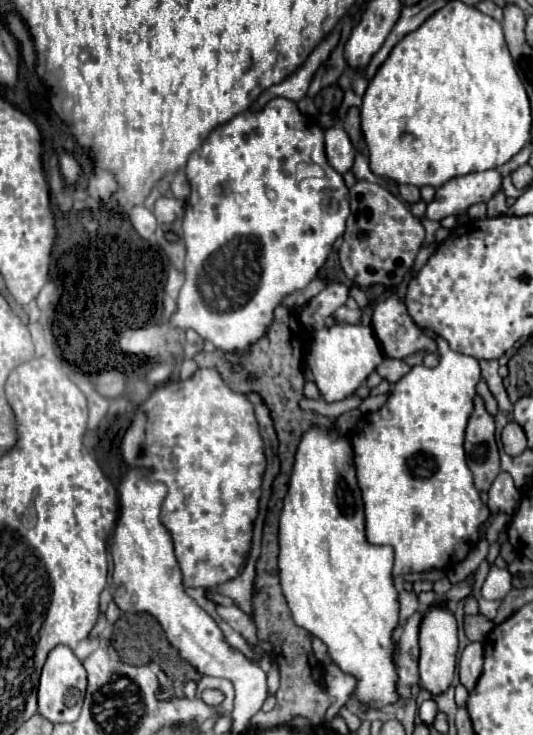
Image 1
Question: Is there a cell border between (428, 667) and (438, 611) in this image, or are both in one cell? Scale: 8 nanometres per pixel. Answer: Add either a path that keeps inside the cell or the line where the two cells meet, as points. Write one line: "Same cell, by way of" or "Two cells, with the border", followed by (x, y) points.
Same cell, by way of (434, 667)

